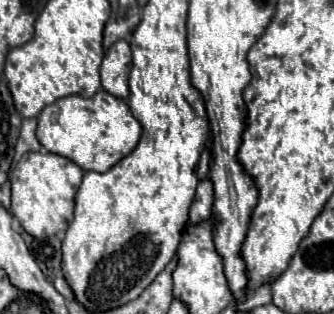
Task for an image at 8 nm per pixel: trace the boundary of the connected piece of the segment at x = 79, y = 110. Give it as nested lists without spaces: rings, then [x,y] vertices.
[[[99,89],[87,99],[71,95],[47,105],[39,115],[37,139],[47,151],[71,159],[83,171],[103,173],[135,149],[141,139],[141,123],[133,117],[129,105],[123,99]]]

